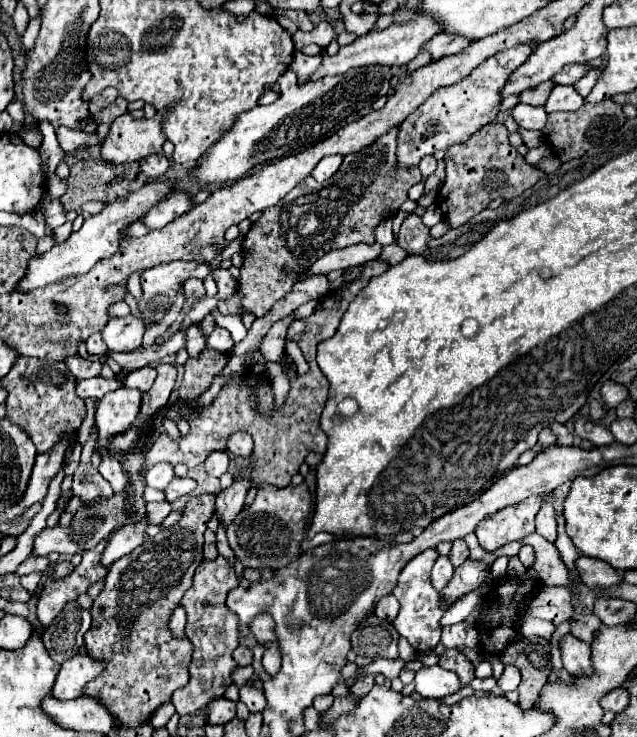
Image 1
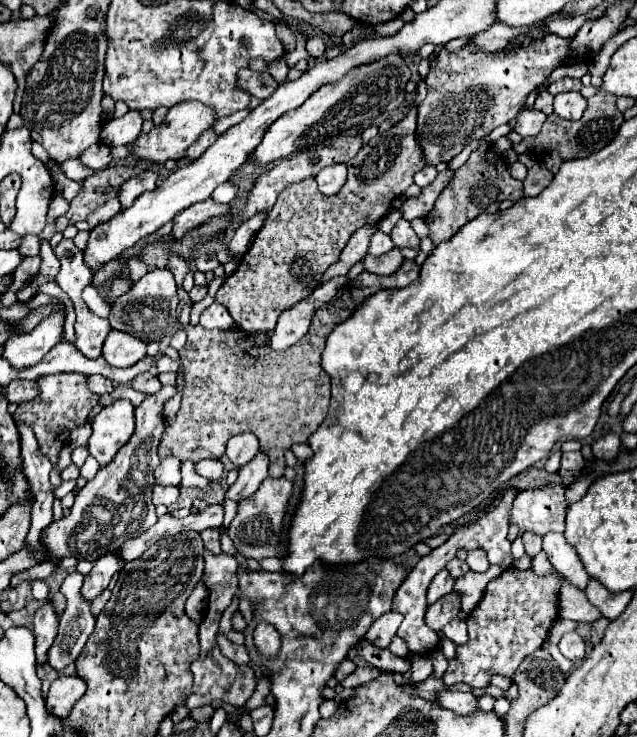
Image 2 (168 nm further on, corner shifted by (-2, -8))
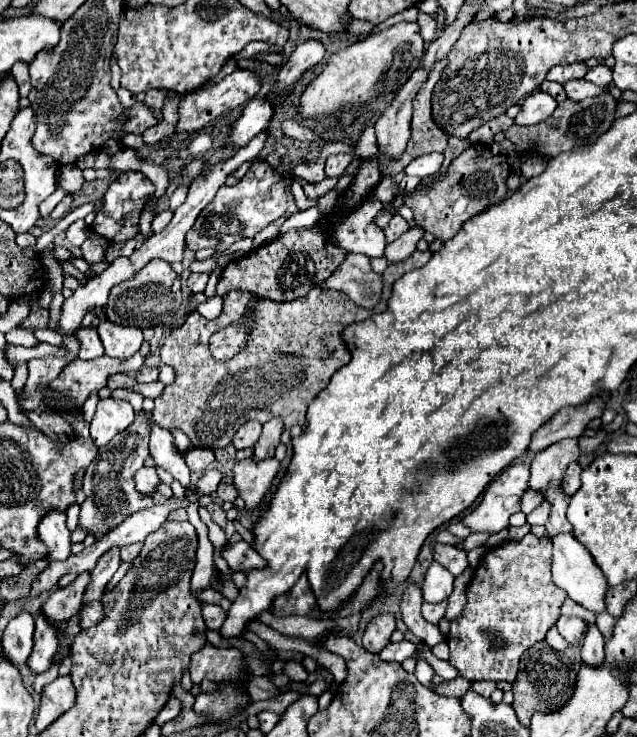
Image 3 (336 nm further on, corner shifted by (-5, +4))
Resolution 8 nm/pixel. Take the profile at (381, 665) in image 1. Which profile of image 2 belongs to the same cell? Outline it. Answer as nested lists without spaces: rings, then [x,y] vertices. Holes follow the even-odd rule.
[[[413,654],[412,658],[412,680],[416,683],[428,678],[433,672],[433,664],[427,656]]]

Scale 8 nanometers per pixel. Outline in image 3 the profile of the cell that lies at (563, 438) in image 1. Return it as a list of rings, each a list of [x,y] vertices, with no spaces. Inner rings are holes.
[[[573,462],[573,464],[567,466],[565,480],[561,482],[561,488],[563,488],[563,492],[565,492],[567,496],[573,496],[573,494],[579,490],[579,486],[581,486],[581,480],[579,480],[581,470],[583,470],[583,468],[581,468],[577,462]]]

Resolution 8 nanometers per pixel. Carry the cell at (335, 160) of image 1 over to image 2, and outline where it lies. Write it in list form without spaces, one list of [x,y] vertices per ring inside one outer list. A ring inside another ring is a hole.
[[[332,164],[332,166],[326,166],[318,172],[316,176],[316,182],[318,182],[318,188],[326,194],[326,196],[332,196],[334,192],[338,192],[344,182],[346,182],[346,164]]]

